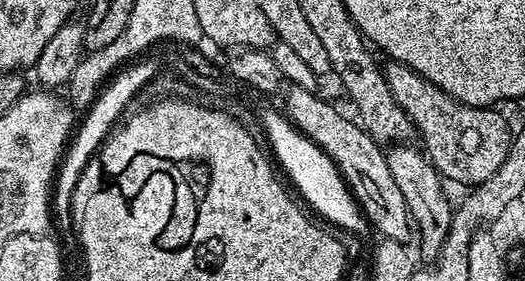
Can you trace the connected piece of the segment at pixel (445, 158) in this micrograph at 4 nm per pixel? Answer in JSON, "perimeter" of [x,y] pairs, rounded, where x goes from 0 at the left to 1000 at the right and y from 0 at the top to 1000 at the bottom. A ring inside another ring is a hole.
{"perimeter":[[[750,214],[735,224],[733,260],[756,370],[773,399],[796,488],[806,488],[804,530],[853,651],[876,648],[888,669],[903,669],[947,612],[970,544],[970,477],[950,463],[933,388],[886,384],[882,367],[861,359],[851,391],[851,434],[844,434],[848,338],[832,299]]]}

